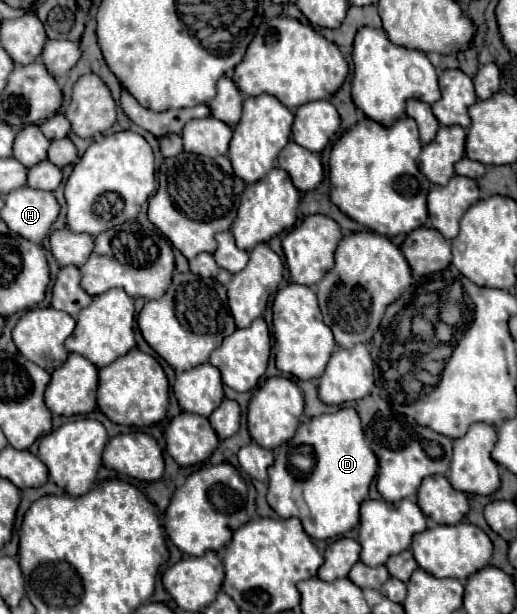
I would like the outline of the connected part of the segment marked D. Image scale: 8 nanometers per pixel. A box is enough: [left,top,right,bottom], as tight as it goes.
[267,408,379,540]

